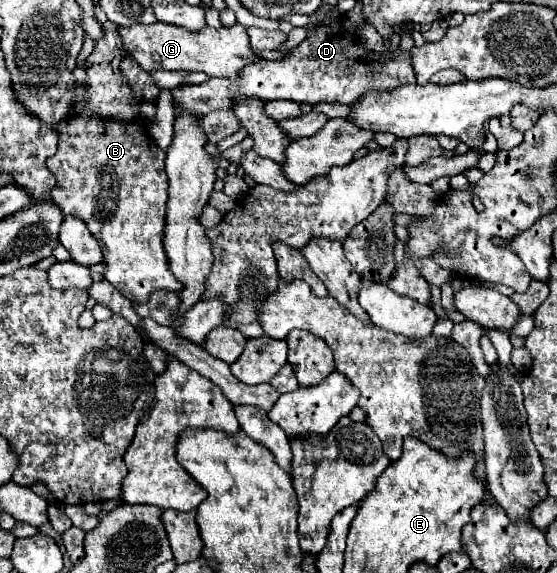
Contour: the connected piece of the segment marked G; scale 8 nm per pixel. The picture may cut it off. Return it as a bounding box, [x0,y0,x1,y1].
[121,22,259,78]

